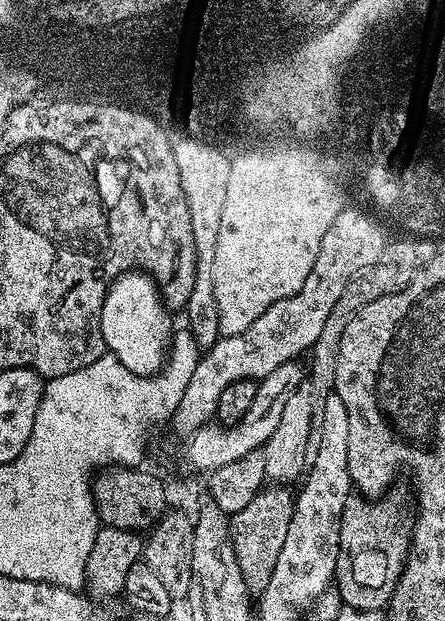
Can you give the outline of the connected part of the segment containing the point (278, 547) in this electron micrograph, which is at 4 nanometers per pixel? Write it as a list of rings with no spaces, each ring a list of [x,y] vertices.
[[[284,484],[265,485],[254,500],[242,508],[242,512],[234,512],[228,519],[234,556],[238,556],[249,591],[256,596],[264,591],[266,584],[270,584],[270,572],[274,572],[274,564],[278,564],[278,552],[282,552],[286,528],[290,528],[290,520],[294,516],[296,494],[288,490],[291,489]]]

